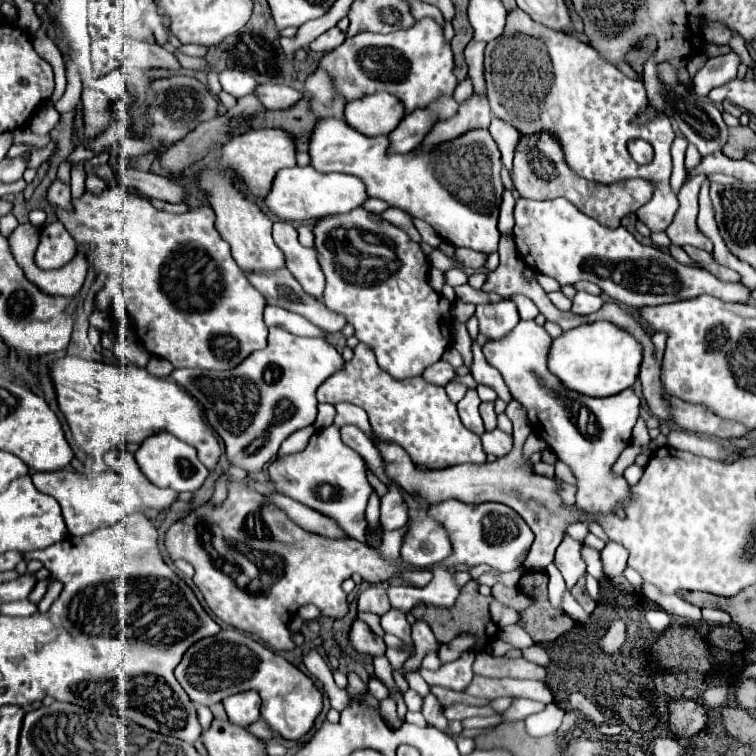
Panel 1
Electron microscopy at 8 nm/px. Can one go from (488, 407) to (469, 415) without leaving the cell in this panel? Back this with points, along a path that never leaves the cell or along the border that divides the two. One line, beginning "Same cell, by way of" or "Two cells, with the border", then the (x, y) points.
Two cells, with the border (481, 402), (479, 411), (483, 420), (483, 425), (485, 426), (485, 431)

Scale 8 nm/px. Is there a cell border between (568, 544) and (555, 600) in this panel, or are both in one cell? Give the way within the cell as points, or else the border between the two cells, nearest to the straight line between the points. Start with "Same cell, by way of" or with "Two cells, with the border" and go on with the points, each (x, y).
Two cells, with the border (553, 563), (556, 565), (556, 568), (558, 568), (558, 570), (560, 571), (560, 574), (562, 574), (562, 576), (564, 577), (567, 588)

